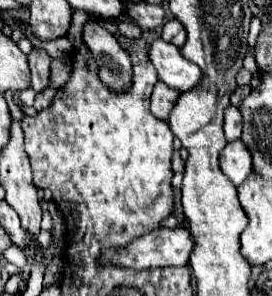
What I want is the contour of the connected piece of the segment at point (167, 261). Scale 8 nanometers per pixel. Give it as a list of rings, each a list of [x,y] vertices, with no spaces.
[[[158,228],[136,238],[116,254],[104,254],[108,262],[118,262],[132,270],[186,266],[196,240],[188,228]]]

